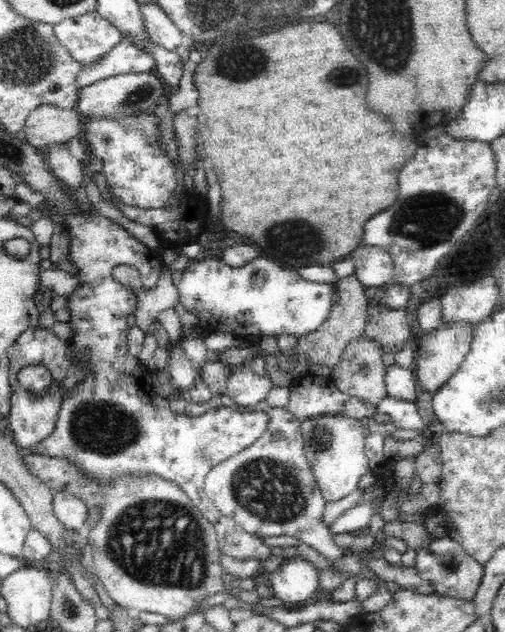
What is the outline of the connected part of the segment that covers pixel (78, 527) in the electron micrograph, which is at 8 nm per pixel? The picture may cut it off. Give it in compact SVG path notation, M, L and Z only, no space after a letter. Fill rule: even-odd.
M53 491L52 507L60 523L67 530L86 531L88 518L88 506L75 495L64 491Z

